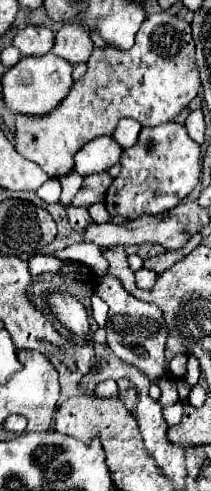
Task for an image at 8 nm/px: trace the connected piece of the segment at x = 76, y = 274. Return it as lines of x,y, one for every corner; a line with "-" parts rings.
67,261
57,273
43,273
37,275
33,287
31,287
31,295
35,297
35,301
43,301
43,293
51,291
63,291
63,293
71,293
73,297
79,297
81,303
85,303
89,307
89,297
95,293
95,275
91,273
89,267
75,263
75,261

